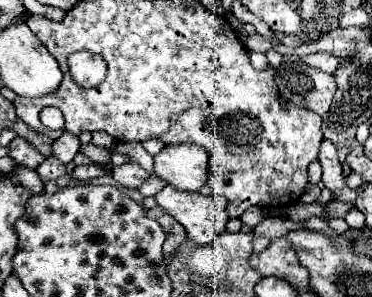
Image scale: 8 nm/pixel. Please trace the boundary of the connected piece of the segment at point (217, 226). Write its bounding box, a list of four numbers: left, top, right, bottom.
[156,185,228,245]

